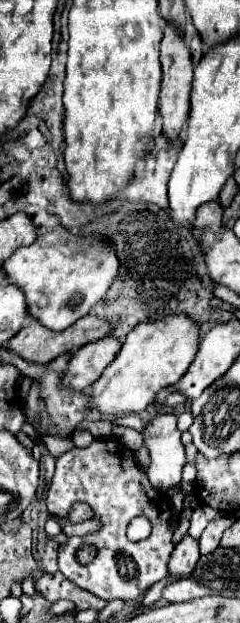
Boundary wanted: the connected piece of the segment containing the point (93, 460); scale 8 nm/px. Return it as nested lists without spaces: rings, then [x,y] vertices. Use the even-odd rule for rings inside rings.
[[[96,439],[90,447],[72,449],[56,461],[56,473],[54,473],[52,487],[50,487],[48,499],[46,499],[48,511],[68,517],[74,503],[90,505],[90,509],[94,513],[92,519],[98,519],[102,523],[102,527],[100,527],[98,533],[90,533],[90,535],[84,535],[84,537],[68,537],[66,543],[60,543],[60,547],[58,547],[58,569],[60,569],[60,573],[64,573],[64,577],[68,577],[78,587],[90,591],[92,595],[96,595],[100,599],[108,599],[108,601],[112,601],[112,599],[136,601],[150,589],[150,585],[154,585],[156,581],[166,577],[166,573],[168,573],[166,563],[168,563],[168,559],[174,551],[172,529],[170,529],[170,503],[168,503],[166,495],[162,495],[158,489],[150,487],[146,473],[136,465],[134,451],[130,447],[126,447],[120,439],[104,439],[104,441]],[[136,515],[144,515],[144,517],[150,519],[152,535],[146,541],[132,543],[126,537],[126,527],[128,527],[130,519],[136,517]],[[84,543],[92,543],[92,545],[98,547],[98,555],[90,565],[80,565],[74,559],[74,553]]]

